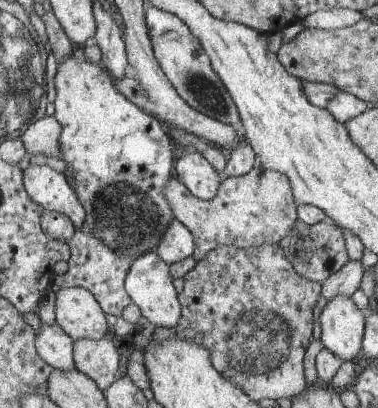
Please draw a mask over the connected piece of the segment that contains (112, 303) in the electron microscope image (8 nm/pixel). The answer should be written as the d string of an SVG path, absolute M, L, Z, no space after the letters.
M85 227L76 230L76 236L73 236L73 240L68 244L72 253L68 261L68 270L65 274L57 276L57 280L51 284L51 290L57 292L64 287L87 288L98 299L105 314L121 317L123 310L133 303L125 290L125 282L133 264L131 260L113 252L103 240L99 242L95 234Z

